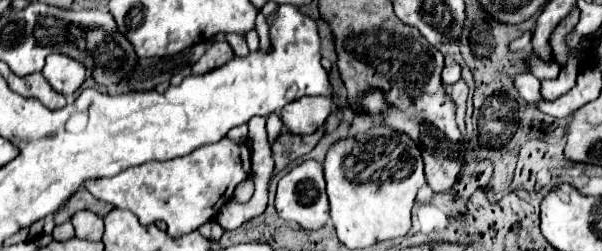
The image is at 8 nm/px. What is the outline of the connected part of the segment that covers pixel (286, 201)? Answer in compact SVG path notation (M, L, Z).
M305 160L303 164L289 170L279 180L275 208L277 208L277 214L287 222L295 222L305 230L321 230L329 220L329 198L325 192L323 166L315 160Z

